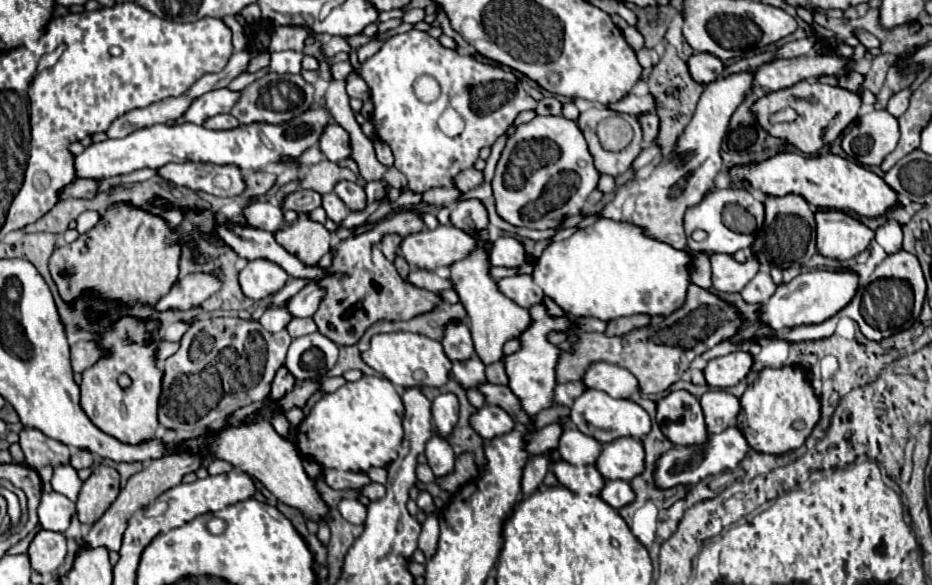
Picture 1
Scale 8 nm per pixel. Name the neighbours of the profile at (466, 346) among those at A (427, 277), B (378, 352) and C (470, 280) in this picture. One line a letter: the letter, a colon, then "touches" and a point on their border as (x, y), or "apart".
A: apart
B: touches (445, 352)
C: touches (471, 337)

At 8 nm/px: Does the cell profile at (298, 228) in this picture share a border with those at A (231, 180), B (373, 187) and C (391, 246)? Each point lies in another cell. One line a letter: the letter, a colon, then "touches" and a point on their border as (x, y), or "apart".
A: apart
B: apart
C: apart

